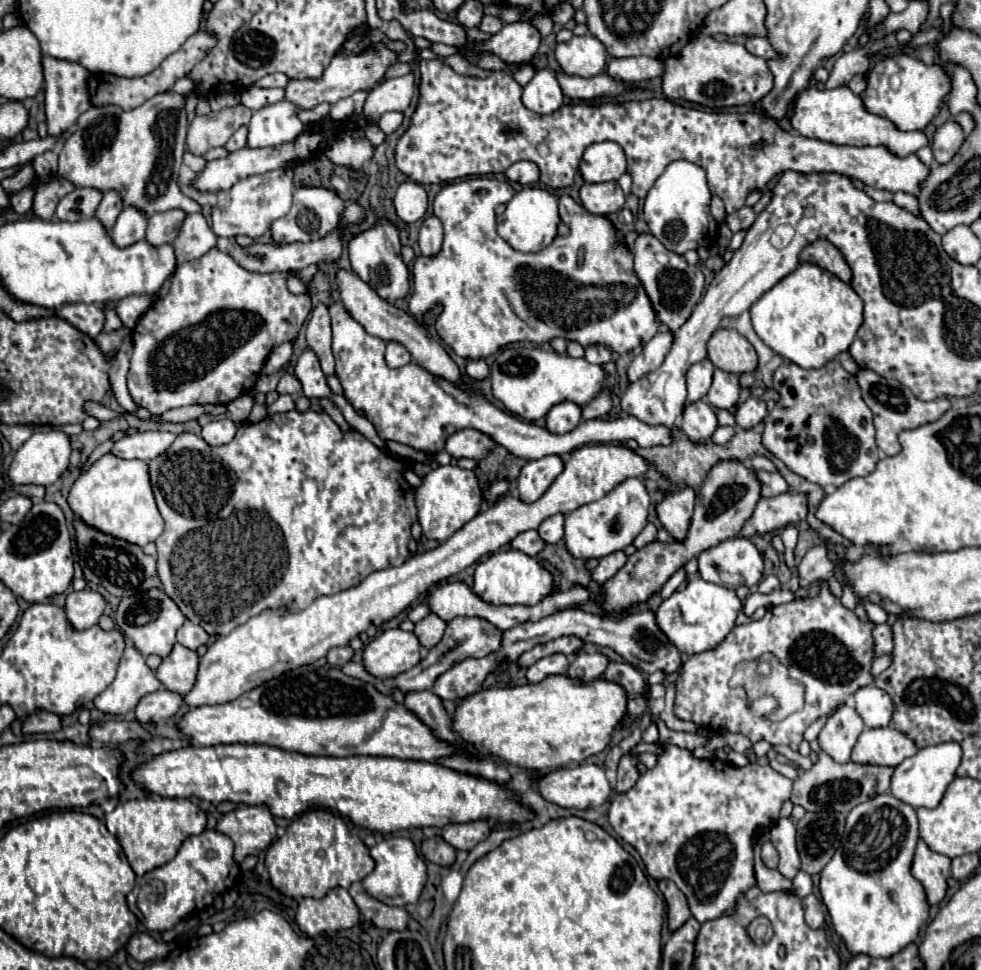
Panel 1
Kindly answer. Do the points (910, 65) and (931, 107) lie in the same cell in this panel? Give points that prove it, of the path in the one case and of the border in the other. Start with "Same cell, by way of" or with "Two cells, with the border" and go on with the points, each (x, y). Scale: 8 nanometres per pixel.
Same cell, by way of (919, 83)

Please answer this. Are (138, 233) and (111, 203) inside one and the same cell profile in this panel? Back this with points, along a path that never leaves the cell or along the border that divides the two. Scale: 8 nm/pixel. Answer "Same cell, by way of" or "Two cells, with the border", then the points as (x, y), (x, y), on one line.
Two cells, with the border (110, 230), (114, 227), (114, 224), (116, 223), (116, 220), (118, 219), (120, 212), (122, 212), (122, 210), (125, 207)

